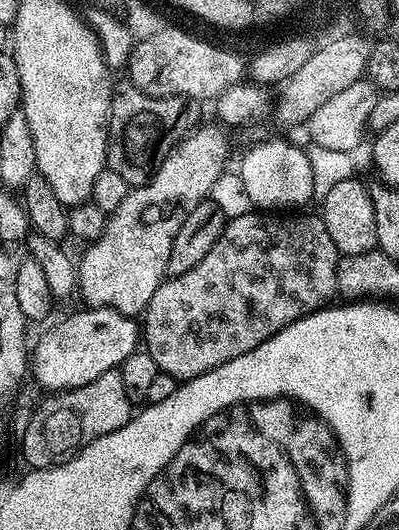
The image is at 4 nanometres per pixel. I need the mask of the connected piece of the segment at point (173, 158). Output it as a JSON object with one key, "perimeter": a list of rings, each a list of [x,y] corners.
{"perimeter":[[[220,127],[204,128],[193,129],[184,140],[179,141],[150,180],[144,185],[129,188],[126,199],[118,203],[113,213],[107,214],[100,237],[87,246],[89,249],[85,251],[84,258],[78,261],[78,293],[88,300],[85,302],[89,306],[113,309],[122,315],[135,318],[143,314],[154,291],[158,291],[160,282],[165,280],[168,272],[170,251],[182,223],[188,218],[190,210],[211,194],[214,179],[218,179],[218,175],[225,168],[224,156],[228,153],[228,141],[224,138],[225,130]]]}

